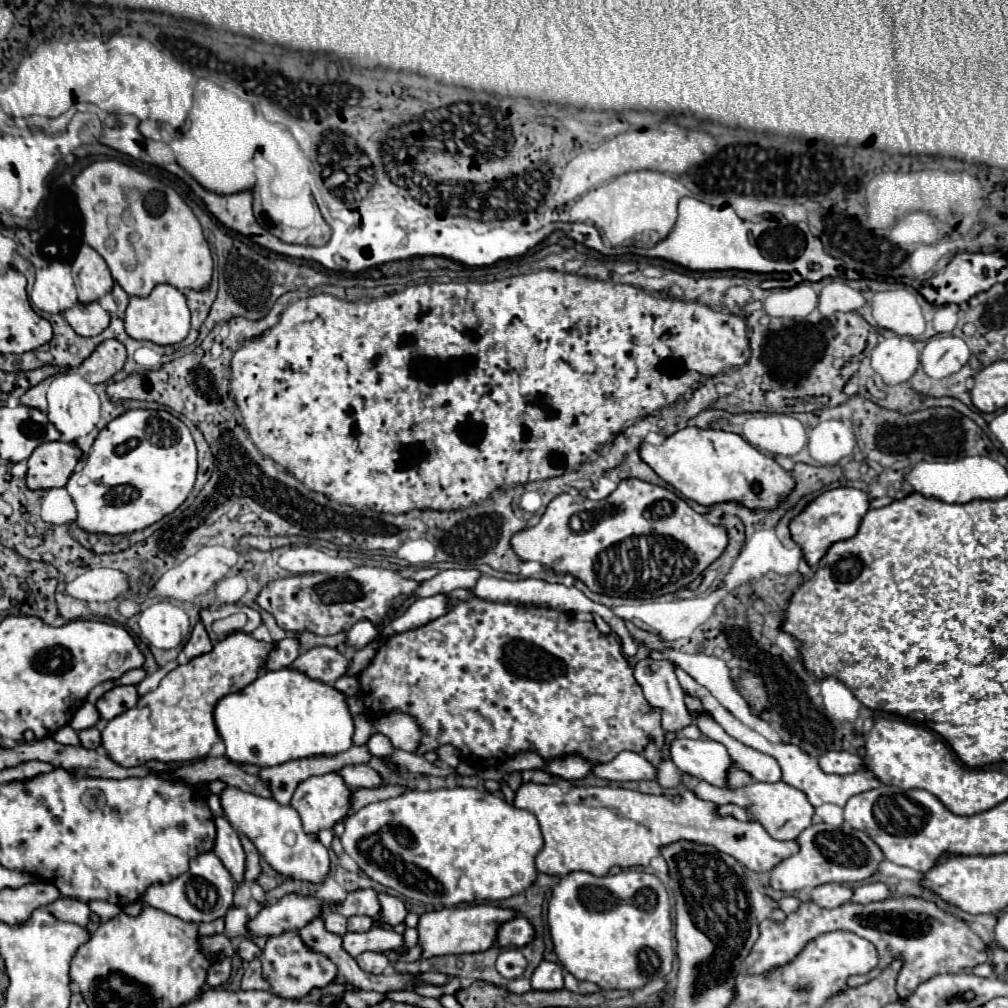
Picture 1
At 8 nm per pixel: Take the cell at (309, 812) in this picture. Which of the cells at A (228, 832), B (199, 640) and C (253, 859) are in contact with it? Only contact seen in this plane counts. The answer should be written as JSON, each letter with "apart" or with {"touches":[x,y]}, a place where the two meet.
{"A":"apart","B":"apart","C":"apart"}

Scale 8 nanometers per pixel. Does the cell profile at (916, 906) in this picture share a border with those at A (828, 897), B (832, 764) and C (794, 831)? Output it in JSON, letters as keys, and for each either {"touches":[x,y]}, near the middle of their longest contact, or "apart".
{"A":{"touches":[826,907]},"B":"apart","C":"apart"}

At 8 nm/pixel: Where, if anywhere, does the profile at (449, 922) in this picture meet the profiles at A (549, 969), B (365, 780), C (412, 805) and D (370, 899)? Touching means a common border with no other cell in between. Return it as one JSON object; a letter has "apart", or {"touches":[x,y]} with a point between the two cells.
{"A":"apart","B":"apart","C":{"touches":[463,904]},"D":"apart"}

